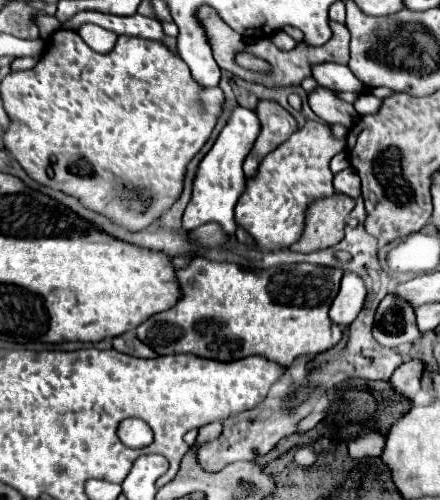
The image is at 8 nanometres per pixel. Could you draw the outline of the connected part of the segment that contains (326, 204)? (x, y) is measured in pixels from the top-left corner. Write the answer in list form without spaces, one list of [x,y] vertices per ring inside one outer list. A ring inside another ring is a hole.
[[[333,194],[309,204],[305,214],[305,230],[301,238],[289,246],[293,252],[325,250],[343,240],[343,228],[349,212],[355,208],[355,200],[345,194]]]

